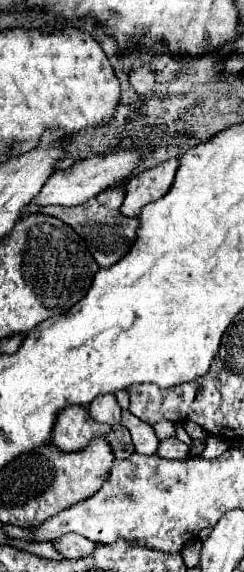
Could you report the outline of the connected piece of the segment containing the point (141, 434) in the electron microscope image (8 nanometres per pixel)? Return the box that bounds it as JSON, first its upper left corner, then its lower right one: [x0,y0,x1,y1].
[123,412,159,454]

